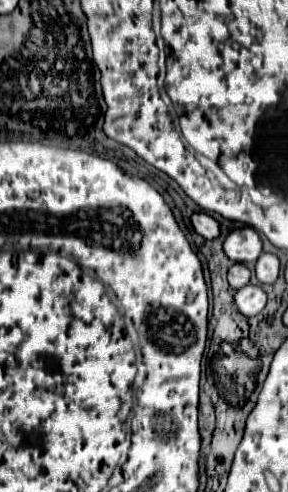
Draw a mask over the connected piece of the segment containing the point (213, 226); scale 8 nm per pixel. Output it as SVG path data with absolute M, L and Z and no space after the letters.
M193 213L191 215L191 223L193 223L195 231L201 237L205 237L205 239L217 239L221 235L219 223L211 215L207 215L207 213Z

